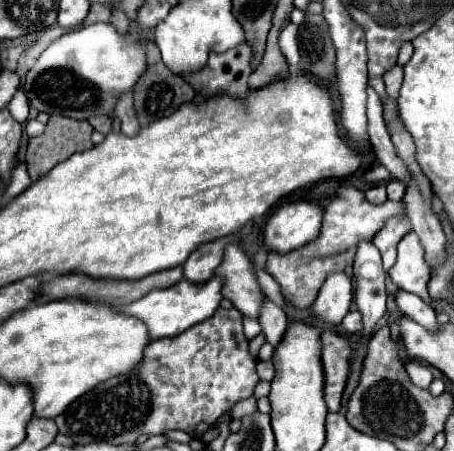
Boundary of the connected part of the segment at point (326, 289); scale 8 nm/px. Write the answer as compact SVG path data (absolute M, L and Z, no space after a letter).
M329 273L325 283L319 289L319 295L313 303L315 317L339 325L341 319L349 313L349 305L353 301L353 285L345 273Z

